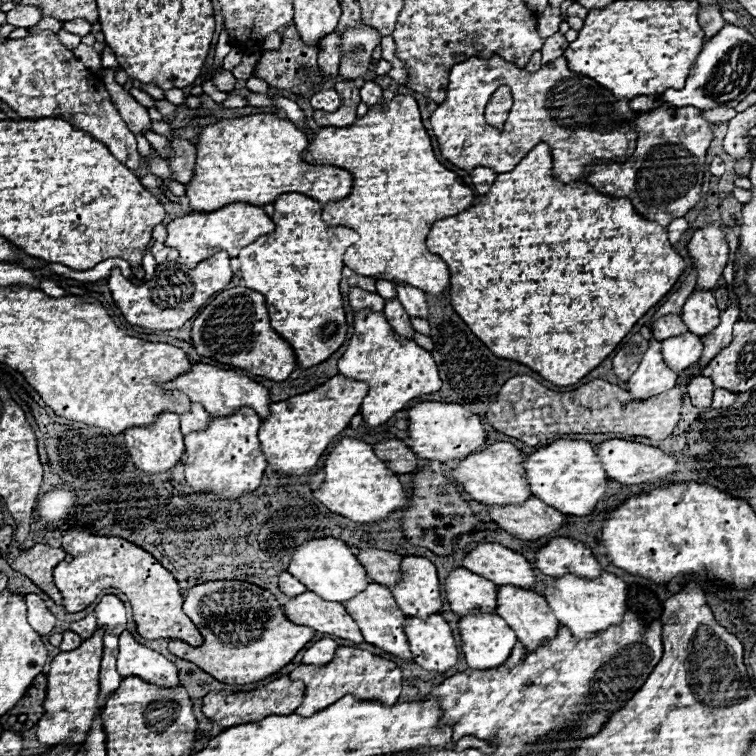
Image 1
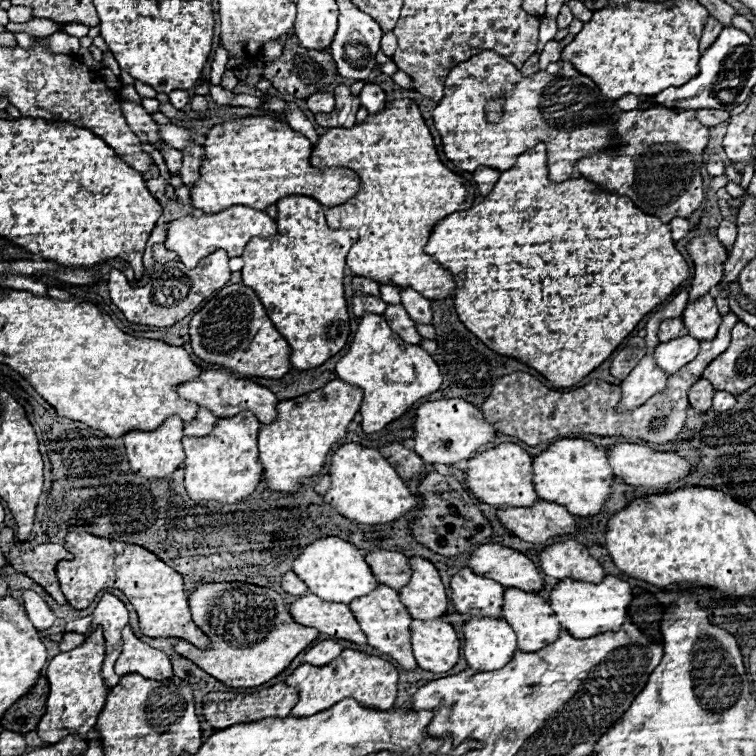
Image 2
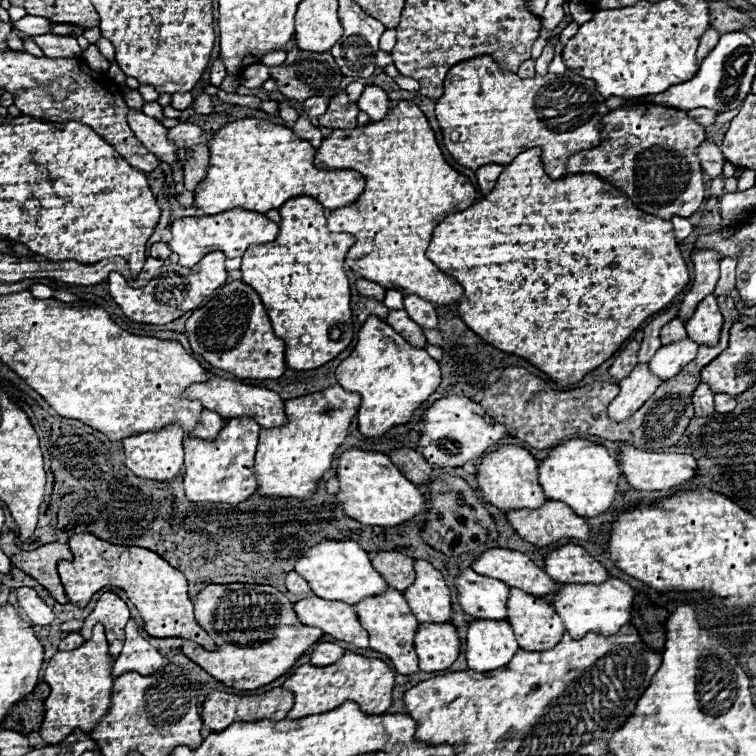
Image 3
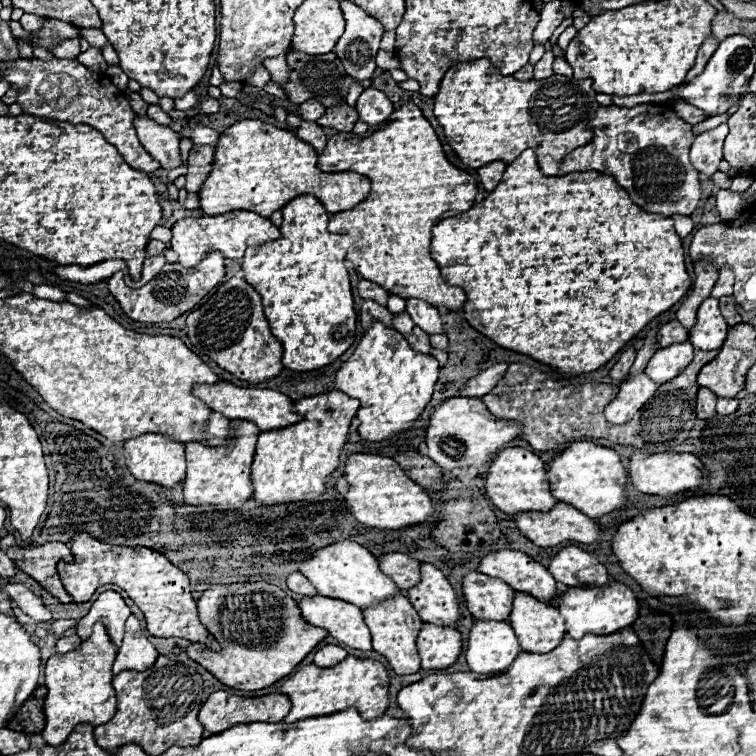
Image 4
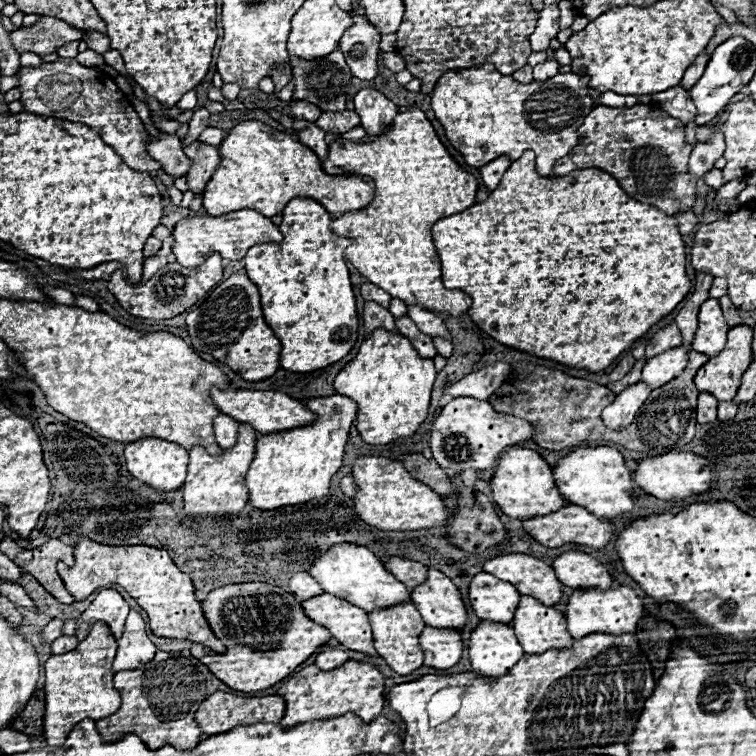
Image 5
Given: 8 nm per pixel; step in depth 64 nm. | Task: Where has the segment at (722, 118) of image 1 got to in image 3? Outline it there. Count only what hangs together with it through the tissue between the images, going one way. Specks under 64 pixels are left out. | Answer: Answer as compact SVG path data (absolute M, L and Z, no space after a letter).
M694 108L694 110L688 110L688 114L702 126L716 124L716 116L718 116L716 110L708 110L708 108Z

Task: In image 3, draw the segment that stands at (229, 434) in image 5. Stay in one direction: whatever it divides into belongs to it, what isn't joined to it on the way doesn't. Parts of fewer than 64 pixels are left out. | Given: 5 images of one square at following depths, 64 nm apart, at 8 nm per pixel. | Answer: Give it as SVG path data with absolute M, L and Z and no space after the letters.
M202 410L200 414L200 422L194 430L190 430L190 436L194 438L202 438L202 440L214 440L214 436L220 432L222 428L222 416L214 414L214 412L206 412Z

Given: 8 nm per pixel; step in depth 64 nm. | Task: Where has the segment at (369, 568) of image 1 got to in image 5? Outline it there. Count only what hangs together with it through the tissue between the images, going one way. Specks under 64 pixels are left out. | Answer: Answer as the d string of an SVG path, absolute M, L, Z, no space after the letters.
M390 556L384 562L384 568L402 584L406 584L406 588L414 588L426 580L426 566L402 556Z

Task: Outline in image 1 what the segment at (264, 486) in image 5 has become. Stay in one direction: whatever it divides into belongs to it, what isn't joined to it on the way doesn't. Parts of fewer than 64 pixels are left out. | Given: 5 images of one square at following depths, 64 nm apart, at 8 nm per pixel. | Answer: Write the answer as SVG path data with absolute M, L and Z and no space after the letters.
M338 374L326 380L326 384L306 394L298 394L288 400L272 404L270 416L262 420L258 436L262 450L266 452L268 464L278 466L278 474L282 476L312 474L326 446L350 424L354 414L360 412L360 404L366 394L368 394L368 384Z

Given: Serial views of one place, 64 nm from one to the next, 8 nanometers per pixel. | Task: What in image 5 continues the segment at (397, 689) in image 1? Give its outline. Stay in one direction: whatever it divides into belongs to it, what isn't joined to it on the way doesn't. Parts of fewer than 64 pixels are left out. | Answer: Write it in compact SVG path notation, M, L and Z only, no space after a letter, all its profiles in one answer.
M348 660L346 664L334 670L320 670L318 666L306 666L294 678L290 678L280 690L280 696L286 700L286 714L280 722L282 728L290 728L308 720L322 720L332 716L342 716L354 712L364 722L372 722L382 714L384 708L384 676L370 662Z

